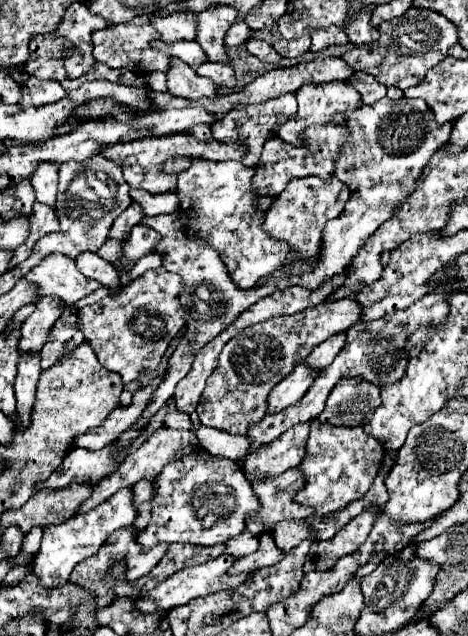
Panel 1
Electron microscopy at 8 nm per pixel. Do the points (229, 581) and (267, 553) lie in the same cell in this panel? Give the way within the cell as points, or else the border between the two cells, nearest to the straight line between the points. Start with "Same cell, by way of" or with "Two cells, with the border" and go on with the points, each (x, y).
Two cells, with the border (236, 559), (236, 563), (233, 563), (233, 566), (229, 569), (230, 573), (237, 574), (240, 572), (254, 572)

